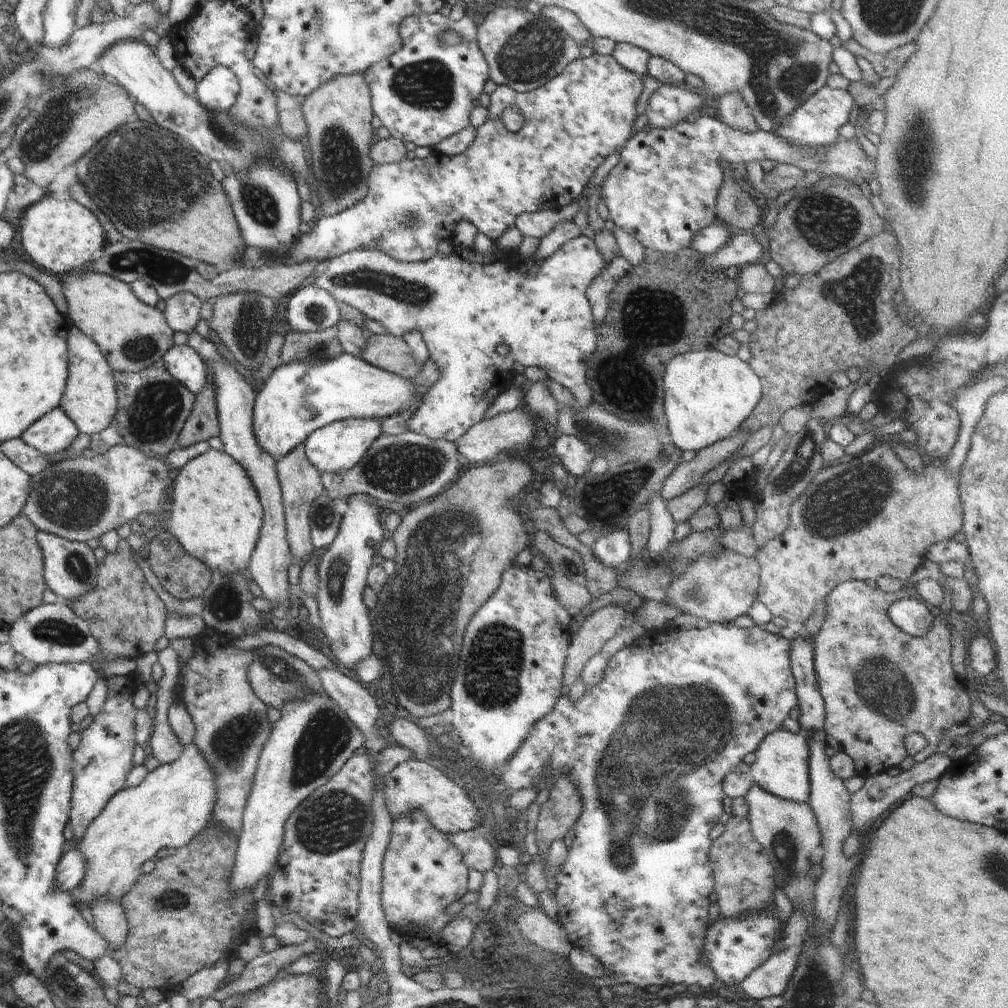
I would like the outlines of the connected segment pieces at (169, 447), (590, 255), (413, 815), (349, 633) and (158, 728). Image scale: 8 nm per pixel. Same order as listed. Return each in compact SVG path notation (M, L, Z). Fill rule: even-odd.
M164 360L154 362L145 370L136 373L116 372L117 394L120 398L117 416L105 431L95 433L90 442L90 450L96 454L105 454L118 444L130 444L140 448L146 456L165 458L177 445L182 428L190 417L196 398L184 384L174 379L166 370Z
M580 234L568 242L564 242L552 256L548 256L542 266L540 266L537 274L534 276L530 275L529 270L520 268L520 265L508 266L508 264L502 264L500 259L503 257L506 252L504 249L499 247L498 240L492 242L492 251L489 254L482 254L473 248L463 249L458 247L455 244L455 252L449 256L445 256L437 252L432 258L428 260L420 260L420 262L399 262L390 258L388 254L380 252L378 248L358 248L358 250L350 250L350 252L344 252L340 256L334 256L334 258L328 260L328 268L317 276L317 280L314 280L314 285L318 286L321 290L326 290L330 292L331 296L334 296L339 304L349 304L352 308L355 308L363 316L366 316L367 319L374 320L379 322L383 327L387 329L388 334L401 337L406 332L420 332L422 334L422 340L426 344L427 350L429 352L429 361L434 362L442 376L438 376L438 382L432 384L429 390L426 390L424 396L422 396L422 403L416 409L416 414L408 420L410 428L408 431L413 431L430 440L446 440L452 444L456 443L458 438L462 438L466 434L466 430L481 422L484 418L485 412L487 409L492 406L496 397L504 390L510 388L514 383L516 373L519 371L514 368L514 362L518 362L520 370L523 370L525 367L536 367L539 366L542 370L546 371L548 379L558 382L561 386L568 388L571 394L574 394L576 398L576 408L588 408L590 402L592 402L592 392L586 384L586 366L588 358L593 355L596 351L596 334L595 326L593 323L593 316L591 315L590 304L586 298L586 289L591 285L592 281L601 273L603 269L608 267L611 262L606 260L606 256L602 256L602 252L598 252L598 248L595 248L592 238ZM508 346L508 354L506 356L500 356L496 352L496 347Z
M414 810L410 814L398 816L392 821L390 841L382 862L382 883L380 898L382 909L389 926L400 933L412 935L430 930L434 937L450 924L450 904L460 900L468 892L469 869L462 854L450 842L448 833L440 832L430 823L424 812Z
M354 494L347 500L348 510L342 516L340 530L334 538L330 548L319 552L317 562L317 587L316 594L318 601L318 613L320 614L321 625L318 630L325 640L329 655L335 663L341 663L345 668L356 671L357 664L372 654L372 641L374 632L368 616L368 610L363 602L363 592L367 587L366 576L368 570L373 566L373 556L379 551L382 541L385 539L385 533L380 524L380 510L376 504L370 500L370 497L362 494Z
M160 697L155 708L156 714L148 743L148 755L156 758L160 764L172 764L180 757L183 747L168 721L169 698Z

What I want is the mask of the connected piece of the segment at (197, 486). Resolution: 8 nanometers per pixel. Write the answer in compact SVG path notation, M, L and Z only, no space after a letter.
M209 449L175 472L170 488L170 509L163 530L170 532L186 553L212 571L233 575L248 568L258 544L264 508L248 472L226 452Z

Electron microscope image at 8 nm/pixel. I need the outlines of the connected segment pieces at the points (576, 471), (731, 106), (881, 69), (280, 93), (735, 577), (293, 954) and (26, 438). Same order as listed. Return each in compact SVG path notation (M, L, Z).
M562 435L554 442L554 446L557 462L564 466L572 480L588 475L590 464L595 460L594 454L578 438Z
M730 92L718 96L718 106L720 106L720 118L729 128L752 134L757 132L758 126L752 117L752 108L748 102L742 100L740 92Z
M850 39L845 43L839 43L840 46L844 47L847 51L850 51L854 56L862 56L866 58L874 72L882 77L888 78L889 76L895 76L895 74L903 67L909 56L916 50L916 43L912 41L912 44L907 44L902 46L900 51L894 50L892 54L876 54L867 48L861 47L854 39Z
M276 90L276 106L278 112L278 122L284 136L290 136L292 140L307 139L306 118L302 111L304 97L287 94L284 90Z
M724 549L714 556L700 556L694 564L688 564L678 580L671 580L668 584L664 603L697 619L729 623L748 613L750 606L757 601L759 585L760 566L756 558L746 558Z
M310 938L299 945L281 945L274 951L260 954L249 963L247 963L243 972L230 980L223 989L216 990L210 997L218 1002L227 997L237 994L245 994L265 986L276 978L278 972L296 962L304 954L315 952L319 940Z
M57 407L26 428L21 440L40 454L51 455L67 450L80 433L76 422Z

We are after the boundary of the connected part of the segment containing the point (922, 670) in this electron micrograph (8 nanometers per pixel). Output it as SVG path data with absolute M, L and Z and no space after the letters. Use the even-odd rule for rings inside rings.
M856 578L837 584L826 600L826 620L814 637L814 669L824 702L823 732L837 740L843 752L853 761L855 775L865 780L871 775L887 773L907 758L904 739L911 733L922 734L928 741L922 752L912 756L916 763L937 752L945 733L970 719L971 698L950 662L952 652L950 629L946 620L935 613L932 628L924 638L902 632L889 617L889 606L902 595L911 593L903 587L886 593Z

